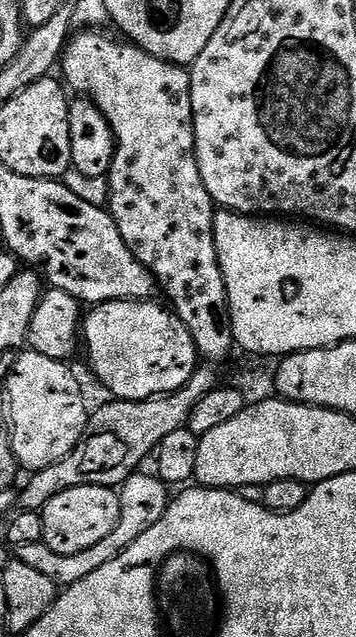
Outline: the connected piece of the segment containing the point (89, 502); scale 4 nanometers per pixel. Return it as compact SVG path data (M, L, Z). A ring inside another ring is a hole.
M81 485L77 489L57 493L57 497L43 506L41 514L44 545L53 549L53 553L72 555L97 545L97 541L105 541L105 537L117 529L121 521L121 501L118 490L101 485Z

